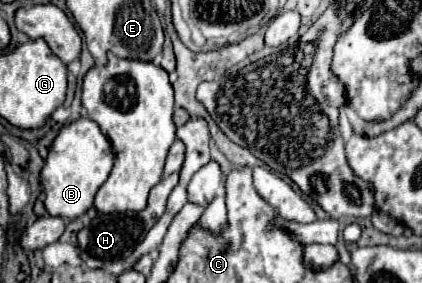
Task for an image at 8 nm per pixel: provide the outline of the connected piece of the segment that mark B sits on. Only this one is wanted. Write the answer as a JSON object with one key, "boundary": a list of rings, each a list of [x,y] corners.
{"boundary":[[[79,119],[65,125],[51,145],[41,171],[41,185],[45,191],[45,207],[53,217],[77,219],[93,205],[95,193],[107,181],[113,167],[113,151],[109,139],[101,133],[99,125],[89,119]]]}

